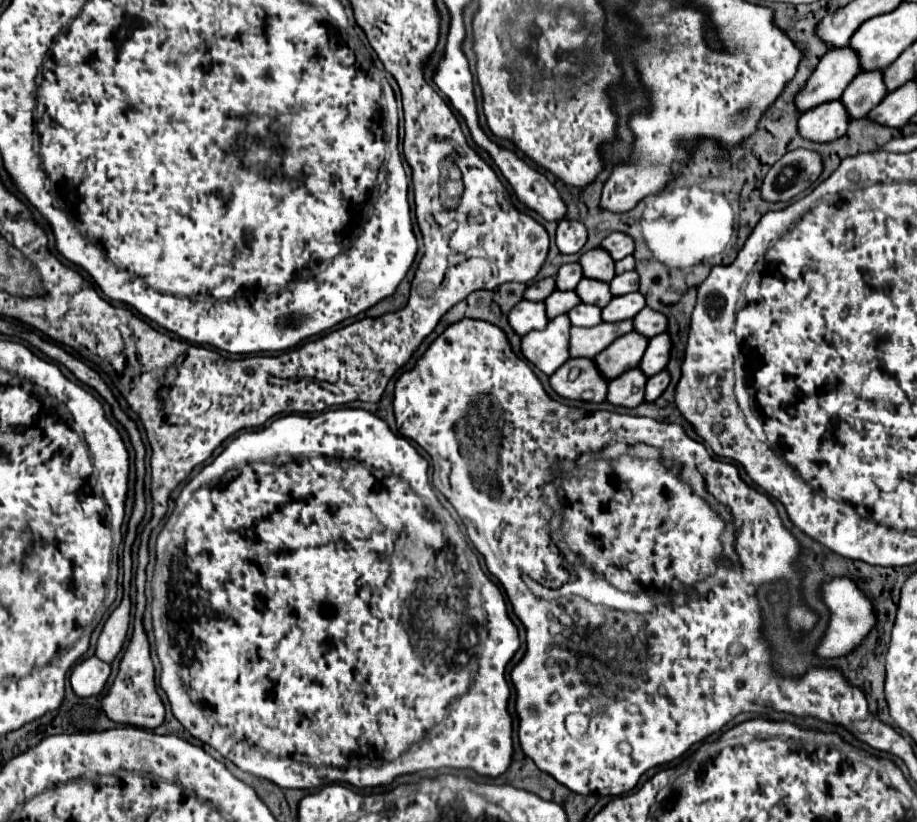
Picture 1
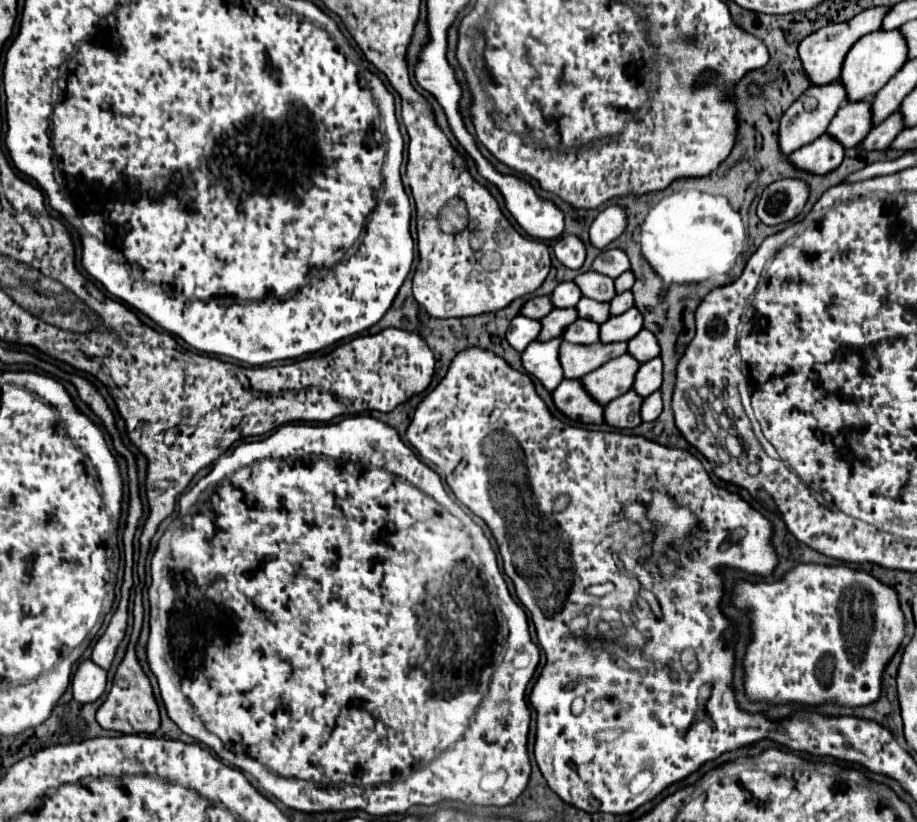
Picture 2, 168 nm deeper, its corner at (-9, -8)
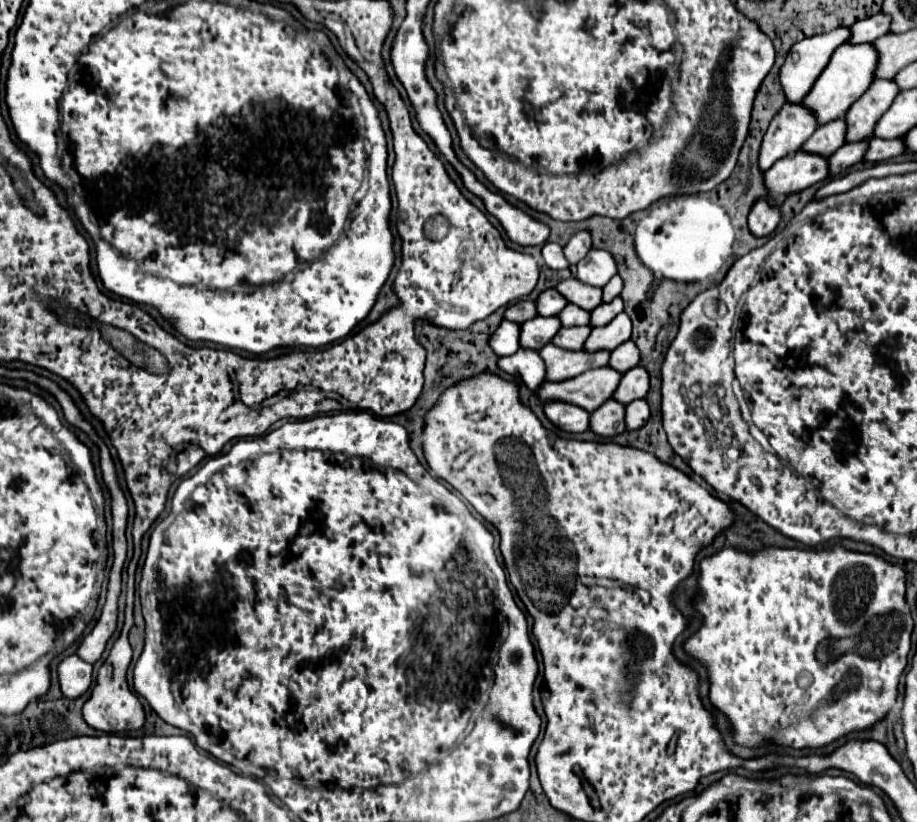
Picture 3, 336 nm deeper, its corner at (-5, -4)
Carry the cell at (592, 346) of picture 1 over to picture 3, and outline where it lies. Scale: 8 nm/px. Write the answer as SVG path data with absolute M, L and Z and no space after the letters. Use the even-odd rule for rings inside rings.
M549 343L539 351L539 355L543 357L547 365L547 381L565 381L565 379L581 375L587 369L607 365L611 353L609 351L589 353L585 349L567 351L567 349L559 349L557 345Z

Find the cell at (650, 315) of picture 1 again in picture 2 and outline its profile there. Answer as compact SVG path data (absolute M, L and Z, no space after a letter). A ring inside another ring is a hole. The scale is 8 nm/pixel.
M641 329L633 339L629 339L627 343L627 353L637 359L639 363L647 363L655 357L659 357L659 345L657 339L653 337L653 333L649 333L647 329Z

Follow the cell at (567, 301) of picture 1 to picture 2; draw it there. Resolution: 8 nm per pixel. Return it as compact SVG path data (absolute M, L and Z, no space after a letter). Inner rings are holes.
M553 309L541 319L541 333L537 341L551 341L565 333L565 329L577 319L575 309Z

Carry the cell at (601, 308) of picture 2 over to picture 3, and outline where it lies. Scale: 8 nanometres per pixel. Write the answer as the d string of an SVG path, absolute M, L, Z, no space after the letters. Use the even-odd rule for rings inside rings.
M567 305L561 313L559 319L563 327L573 327L573 325L589 325L591 313L587 309L581 309L579 305Z

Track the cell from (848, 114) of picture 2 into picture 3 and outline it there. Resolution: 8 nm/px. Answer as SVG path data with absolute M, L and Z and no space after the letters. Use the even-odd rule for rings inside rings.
M843 117L829 121L825 125L819 125L817 131L803 143L803 151L829 157L841 145L845 145L845 119Z

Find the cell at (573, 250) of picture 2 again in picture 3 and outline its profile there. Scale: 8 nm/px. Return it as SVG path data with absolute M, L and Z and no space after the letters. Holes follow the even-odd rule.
M545 243L543 245L543 259L551 269L567 269L569 261L565 261L563 247L559 243Z

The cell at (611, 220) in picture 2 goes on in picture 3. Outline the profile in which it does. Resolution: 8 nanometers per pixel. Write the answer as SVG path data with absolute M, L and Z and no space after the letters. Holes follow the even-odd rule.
M579 231L577 235L573 235L569 239L569 243L565 245L565 257L569 259L569 263L579 263L587 253L589 249L593 247L593 241L591 241L591 231Z

